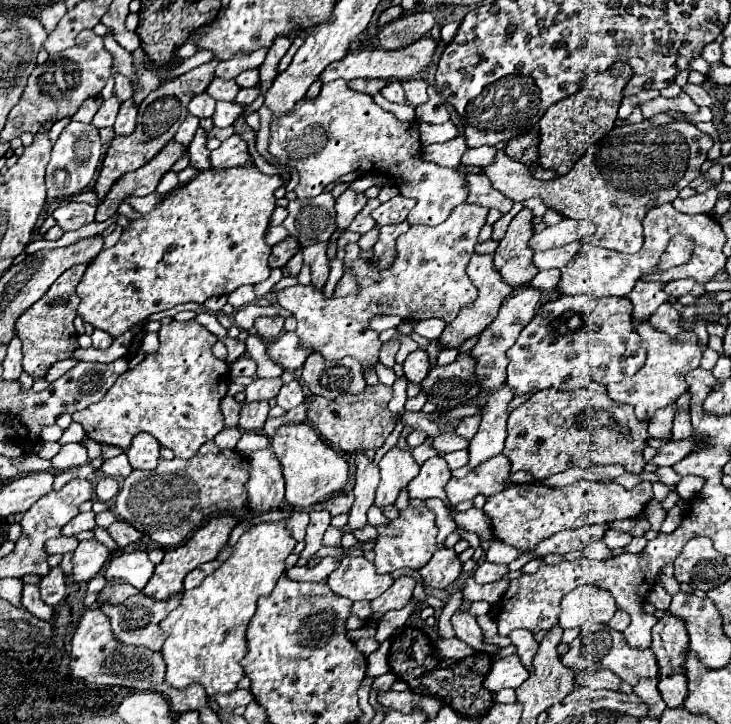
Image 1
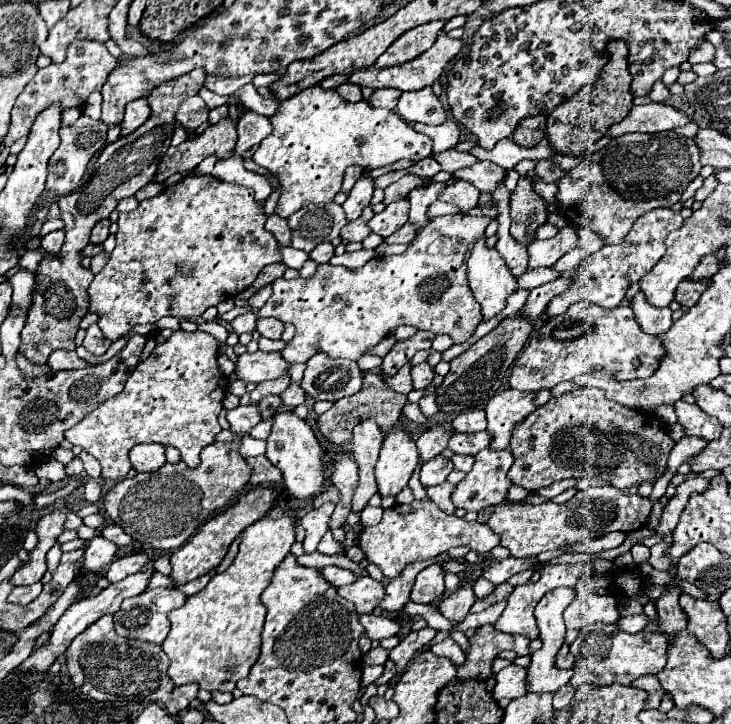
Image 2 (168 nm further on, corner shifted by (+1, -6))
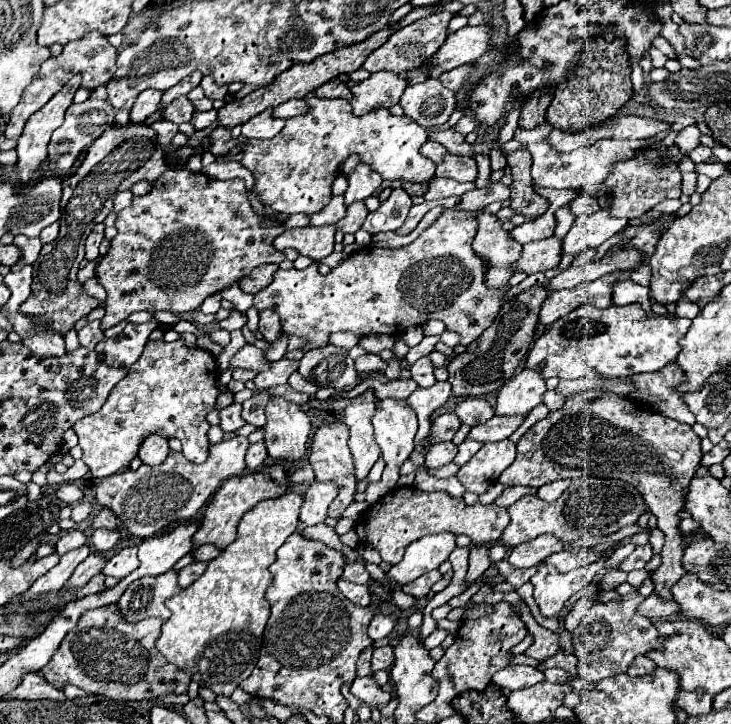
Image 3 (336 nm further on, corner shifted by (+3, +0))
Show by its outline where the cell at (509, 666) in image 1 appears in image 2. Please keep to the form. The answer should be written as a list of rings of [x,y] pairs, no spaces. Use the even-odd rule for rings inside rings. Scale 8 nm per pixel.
[[[507,666],[503,668],[501,672],[495,674],[495,688],[493,688],[493,698],[499,700],[499,698],[521,698],[525,696],[525,676],[527,676],[527,670],[521,668],[521,666]]]

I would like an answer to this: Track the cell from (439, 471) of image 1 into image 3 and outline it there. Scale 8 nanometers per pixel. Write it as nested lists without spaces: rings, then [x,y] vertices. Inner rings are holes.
[[[441,442],[433,444],[425,454],[425,468],[439,468],[449,462],[453,462],[457,454],[457,446],[453,442]]]

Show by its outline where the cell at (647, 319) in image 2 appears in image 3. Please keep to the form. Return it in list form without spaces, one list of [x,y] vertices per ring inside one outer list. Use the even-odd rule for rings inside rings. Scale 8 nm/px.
[[[621,280],[613,284],[613,304],[615,306],[627,306],[639,302],[641,308],[651,314],[651,302],[649,302],[649,288],[635,284],[633,280]]]

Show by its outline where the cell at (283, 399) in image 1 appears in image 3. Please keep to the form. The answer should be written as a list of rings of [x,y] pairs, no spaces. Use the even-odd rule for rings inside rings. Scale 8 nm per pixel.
[[[295,372],[291,378],[289,378],[289,386],[297,392],[307,392],[307,394],[315,394],[319,390],[317,384],[309,384],[305,378],[301,378],[299,372]]]

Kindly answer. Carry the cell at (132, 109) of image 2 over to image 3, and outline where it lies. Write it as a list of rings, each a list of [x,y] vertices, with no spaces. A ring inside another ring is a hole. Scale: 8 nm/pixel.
[[[145,90],[137,96],[133,108],[131,108],[131,122],[143,122],[147,116],[159,110],[163,90]]]

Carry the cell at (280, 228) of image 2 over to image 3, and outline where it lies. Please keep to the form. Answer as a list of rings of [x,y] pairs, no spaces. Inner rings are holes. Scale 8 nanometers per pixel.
[[[335,226],[291,228],[291,230],[285,230],[281,234],[281,238],[277,238],[273,244],[277,250],[285,250],[291,246],[291,248],[299,250],[303,256],[309,256],[315,262],[319,262],[321,258],[325,258],[333,252]]]

